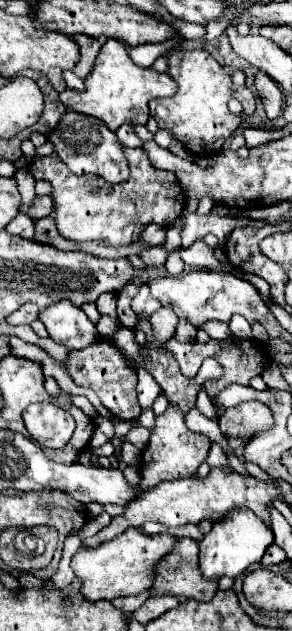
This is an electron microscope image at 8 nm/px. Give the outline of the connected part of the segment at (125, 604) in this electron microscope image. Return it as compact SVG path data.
M142 592L140 596L122 596L122 598L114 598L112 604L114 604L118 610L122 610L124 614L130 614L130 612L138 610L138 608L148 600L148 596L150 596L150 594L146 594L146 592Z

